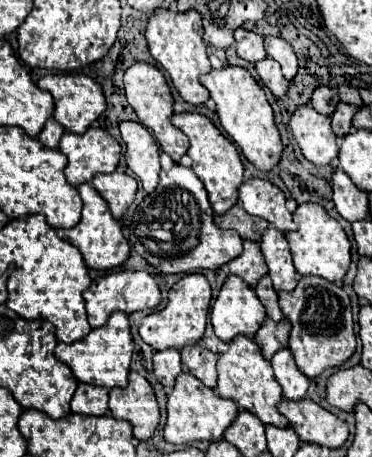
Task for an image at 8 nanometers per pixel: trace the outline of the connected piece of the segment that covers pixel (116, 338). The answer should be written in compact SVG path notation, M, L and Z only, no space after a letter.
M113 313L109 321L103 327L93 329L87 337L75 341L75 343L57 343L55 347L57 359L67 363L73 371L73 375L81 383L89 385L103 385L107 389L113 387L125 387L127 385L127 375L129 375L129 363L133 355L133 337L131 337L131 327L129 327L129 317L127 313Z

